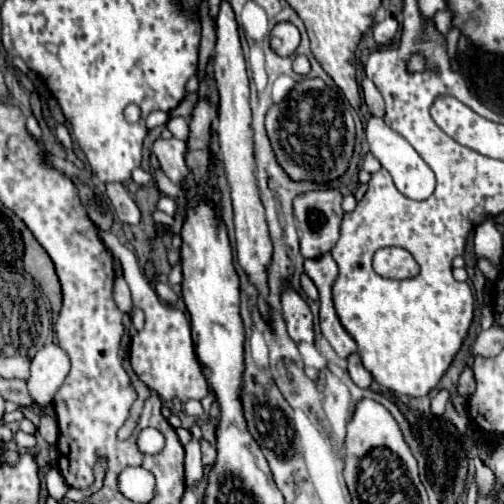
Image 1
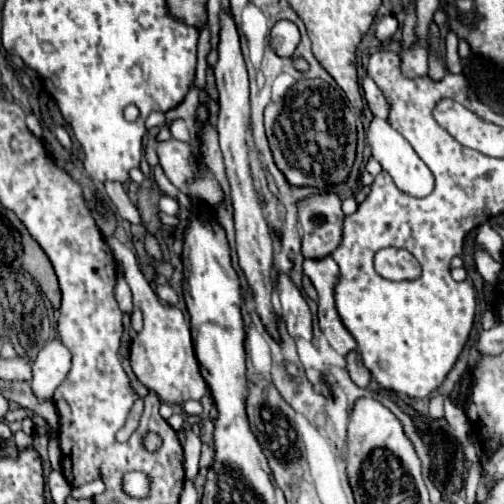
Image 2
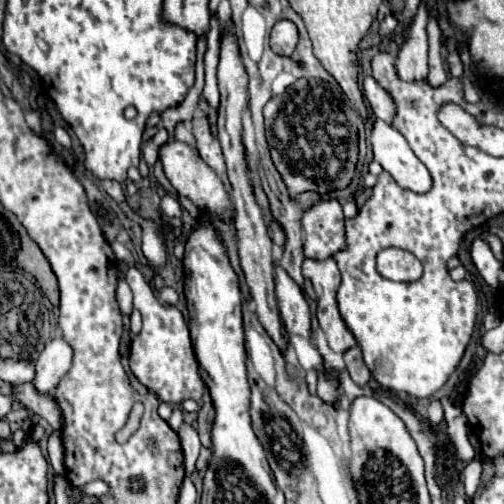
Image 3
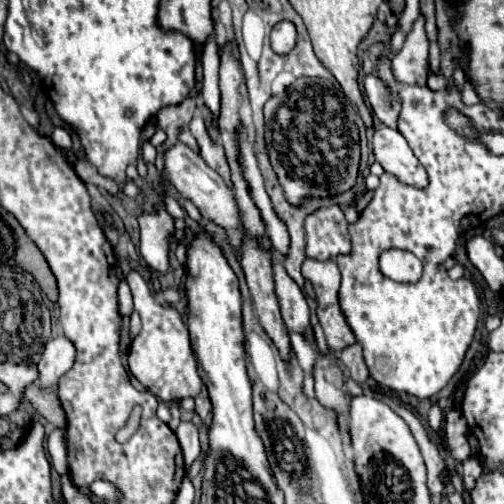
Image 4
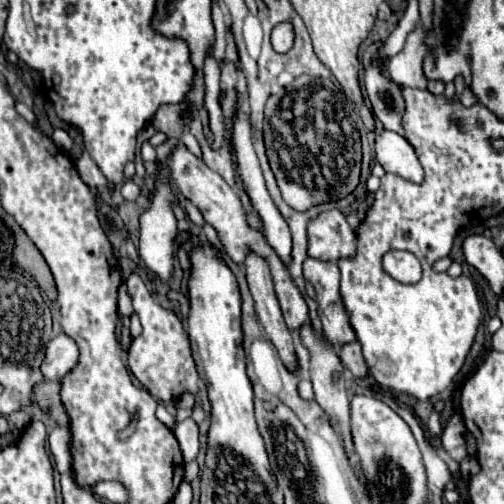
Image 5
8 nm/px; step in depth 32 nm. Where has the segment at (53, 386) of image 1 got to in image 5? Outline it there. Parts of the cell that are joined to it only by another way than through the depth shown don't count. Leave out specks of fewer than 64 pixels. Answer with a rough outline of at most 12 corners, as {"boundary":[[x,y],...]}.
{"boundary":[[58,334],[40,366],[44,382],[60,380],[76,366],[78,346]]}

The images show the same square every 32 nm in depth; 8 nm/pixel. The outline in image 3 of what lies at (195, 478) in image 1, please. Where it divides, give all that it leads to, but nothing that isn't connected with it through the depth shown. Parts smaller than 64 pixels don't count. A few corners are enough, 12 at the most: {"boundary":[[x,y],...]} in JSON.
{"boundary":[[190,424],[178,430],[184,468],[190,478],[200,454],[198,432]]}

